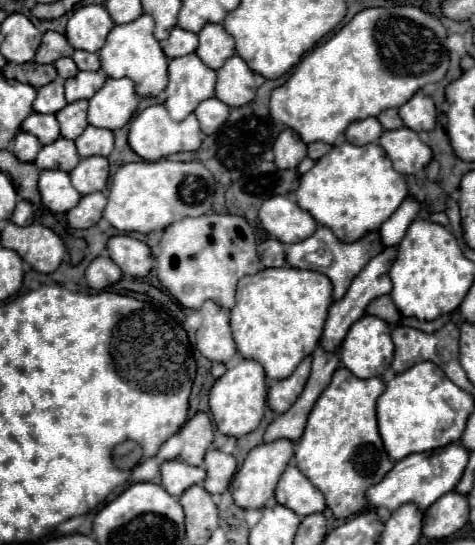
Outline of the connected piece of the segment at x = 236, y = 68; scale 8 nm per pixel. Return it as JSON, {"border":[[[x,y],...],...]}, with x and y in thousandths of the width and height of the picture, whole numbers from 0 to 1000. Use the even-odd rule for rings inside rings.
{"border":[[[486,103],[465,128],[457,128],[453,176],[478,194],[512,194],[537,180],[537,136],[503,103]]]}

